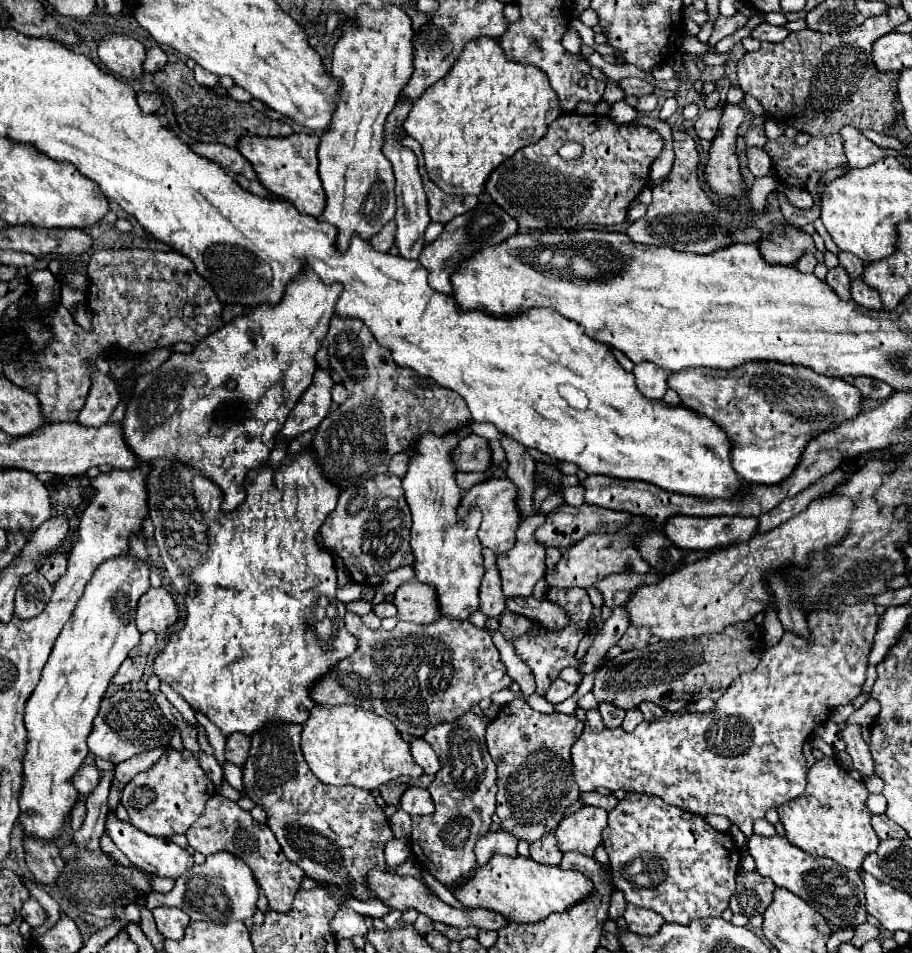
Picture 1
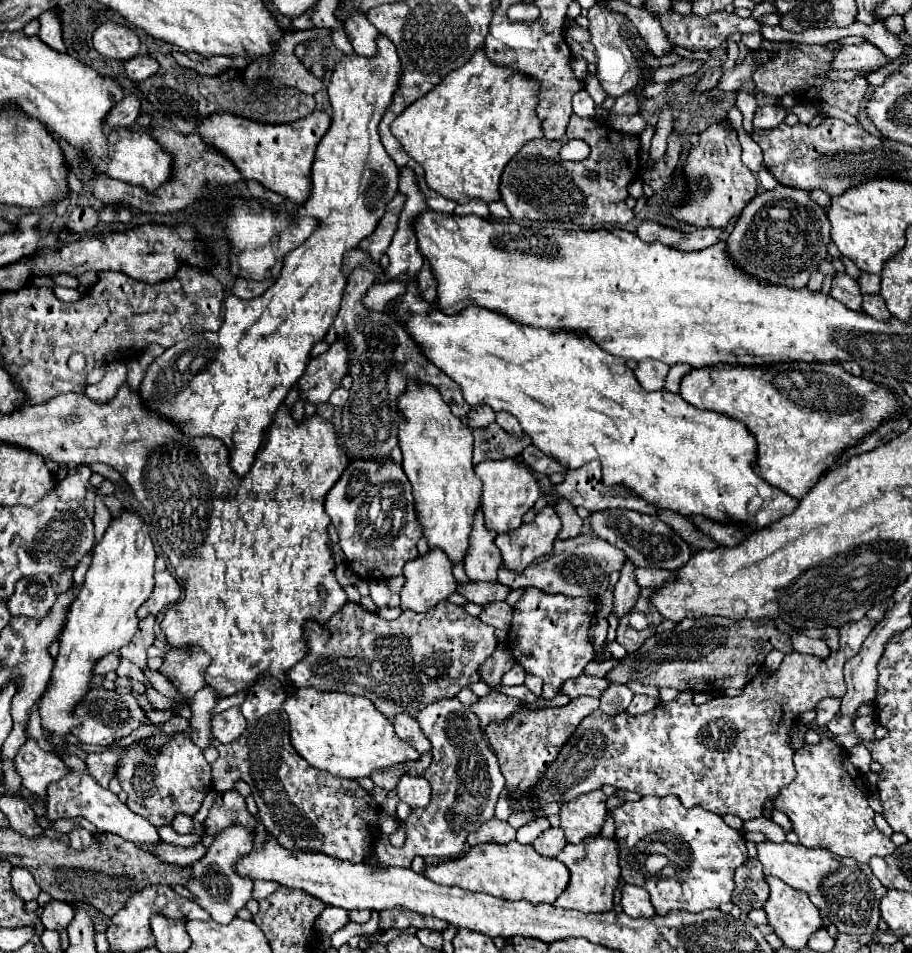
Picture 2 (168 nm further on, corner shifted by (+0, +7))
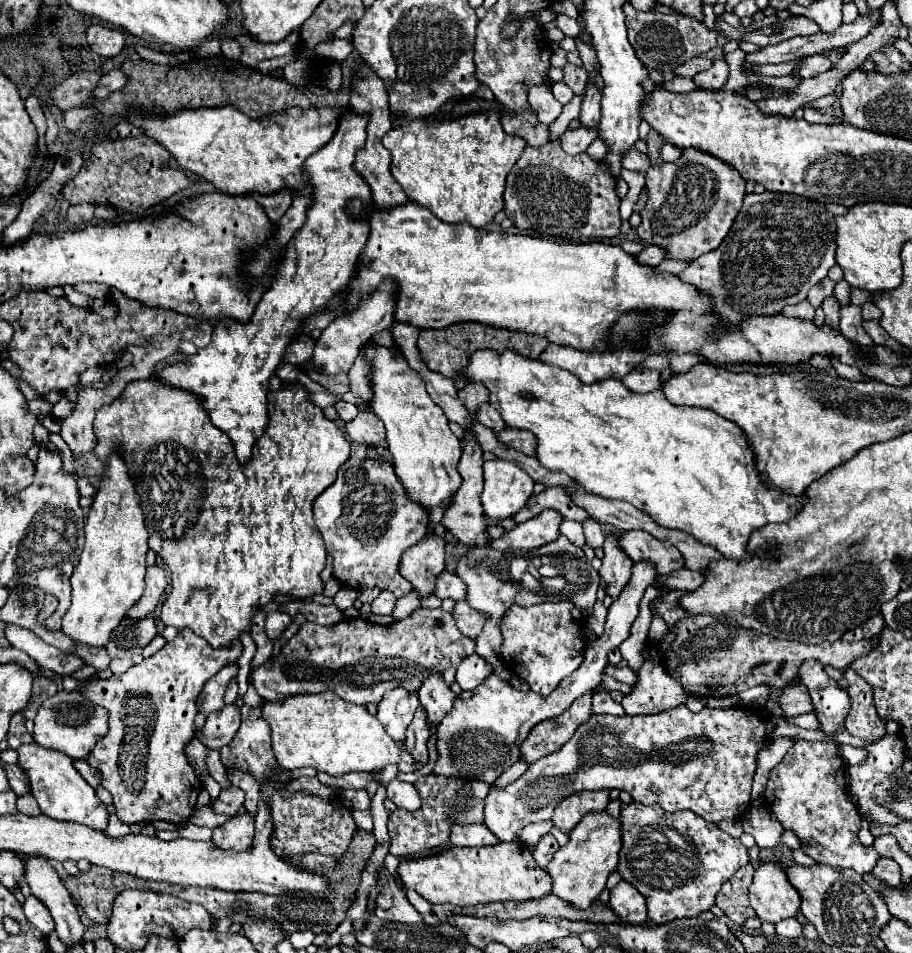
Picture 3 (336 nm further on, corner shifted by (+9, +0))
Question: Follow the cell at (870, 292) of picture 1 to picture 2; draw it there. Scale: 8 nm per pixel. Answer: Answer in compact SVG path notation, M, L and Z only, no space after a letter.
M863 294L863 312L871 314L873 318L889 318L889 310L885 306L885 300L879 294Z

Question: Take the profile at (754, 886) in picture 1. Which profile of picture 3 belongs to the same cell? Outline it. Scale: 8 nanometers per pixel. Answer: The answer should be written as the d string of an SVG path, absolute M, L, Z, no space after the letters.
M746 865L738 869L720 889L716 895L716 905L722 909L722 913L732 919L736 925L742 925L746 919L754 917L754 909L748 901L748 887L752 883L754 867Z

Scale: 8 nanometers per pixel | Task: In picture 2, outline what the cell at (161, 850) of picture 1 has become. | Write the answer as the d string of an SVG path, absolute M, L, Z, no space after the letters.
M67 754L63 758L63 762L71 768L67 772L67 776L59 782L53 782L47 788L47 812L45 818L49 820L59 820L59 818L75 818L75 816L83 816L89 822L93 822L97 826L99 832L111 832L117 834L121 838L125 838L127 842L133 844L143 844L143 846L151 846L155 842L161 842L161 836L157 832L157 828L147 822L145 818L141 818L139 814L133 814L111 790L101 788L89 774L85 768L85 762L73 754Z

